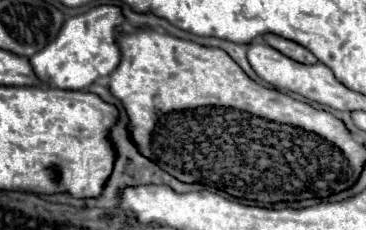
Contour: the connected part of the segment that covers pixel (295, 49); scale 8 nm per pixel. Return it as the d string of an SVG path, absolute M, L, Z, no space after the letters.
M264 34L262 38L264 38L264 42L266 42L268 46L280 50L282 54L286 54L288 58L292 58L292 60L296 60L296 62L302 62L302 64L314 64L314 62L318 62L316 56L310 54L308 48L304 48L304 46L292 42L292 40L286 40L286 38L276 36L276 34Z

